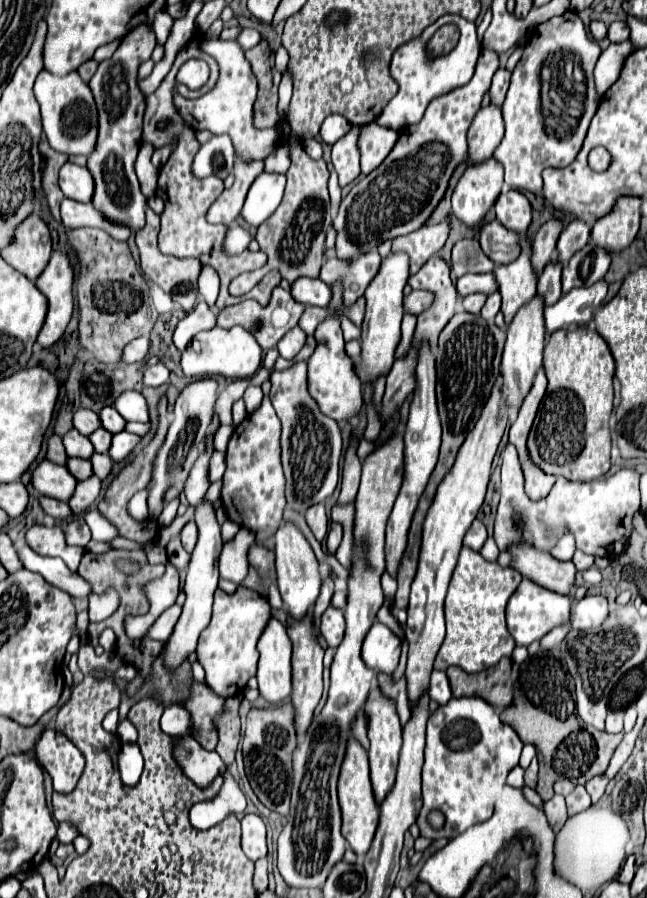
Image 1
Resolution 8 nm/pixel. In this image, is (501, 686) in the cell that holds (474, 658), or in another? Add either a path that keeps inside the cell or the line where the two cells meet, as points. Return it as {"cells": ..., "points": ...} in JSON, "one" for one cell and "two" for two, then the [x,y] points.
{"cells":"two","points":[[446,671],[451,666],[459,666],[459,668],[462,668],[469,674],[482,672],[498,664],[504,657],[511,657]]}

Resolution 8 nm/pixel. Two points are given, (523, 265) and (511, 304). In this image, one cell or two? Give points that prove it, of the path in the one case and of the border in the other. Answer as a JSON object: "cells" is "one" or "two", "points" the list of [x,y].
{"cells":"one","points":[[515,294]]}

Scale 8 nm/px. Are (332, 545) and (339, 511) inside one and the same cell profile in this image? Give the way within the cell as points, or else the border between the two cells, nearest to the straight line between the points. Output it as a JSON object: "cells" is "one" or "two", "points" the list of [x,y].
{"cells":"two","points":[[330,520],[340,522],[343,525],[343,528]]}

